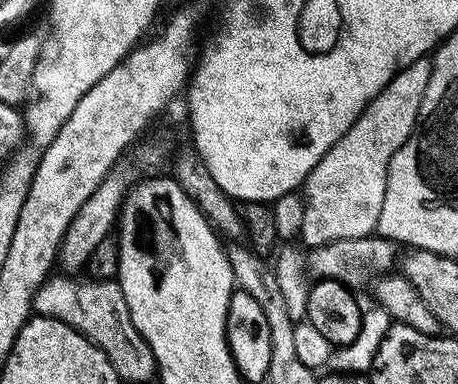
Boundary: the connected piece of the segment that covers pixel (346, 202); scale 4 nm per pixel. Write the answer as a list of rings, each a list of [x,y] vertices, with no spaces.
[[[423,59],[404,67],[362,108],[352,127],[348,127],[340,140],[322,156],[320,163],[312,167],[300,189],[304,203],[300,234],[303,246],[369,237],[377,230],[380,211],[384,207],[390,161],[412,135],[429,78],[429,60]]]

